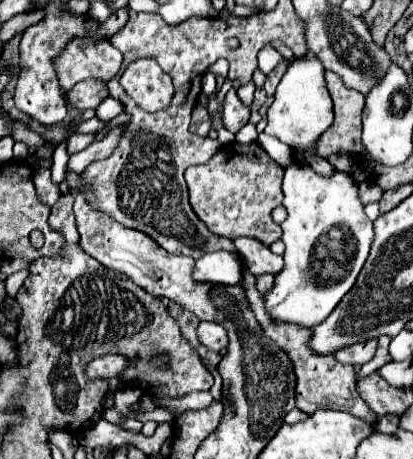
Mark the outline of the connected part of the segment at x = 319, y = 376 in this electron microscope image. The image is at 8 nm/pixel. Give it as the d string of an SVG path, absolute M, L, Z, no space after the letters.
M244 271L244 289L246 289L246 297L252 305L252 311L256 315L256 319L260 321L264 333L276 341L282 351L286 351L286 355L292 361L294 367L294 375L296 375L296 407L308 415L312 415L316 409L342 409L348 411L360 419L364 419L366 423L376 423L376 413L368 407L368 403L364 403L364 399L360 399L360 393L356 391L356 373L352 365L342 365L338 363L332 355L316 355L308 349L308 339L310 339L310 331L306 327L294 327L294 325L278 325L272 323L270 317L264 311L264 301L262 295L256 291L254 287L254 277Z

